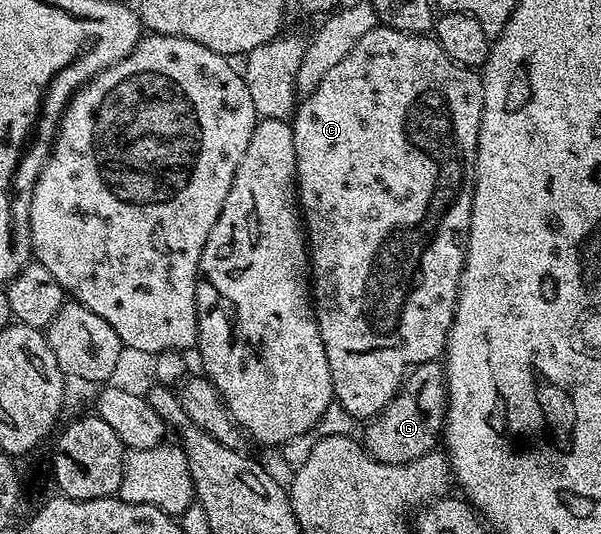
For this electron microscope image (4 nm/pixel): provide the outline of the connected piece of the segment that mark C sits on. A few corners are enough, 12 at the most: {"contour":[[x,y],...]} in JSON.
{"contour":[[377,24],[294,110],[332,396],[456,314],[482,77]]}

